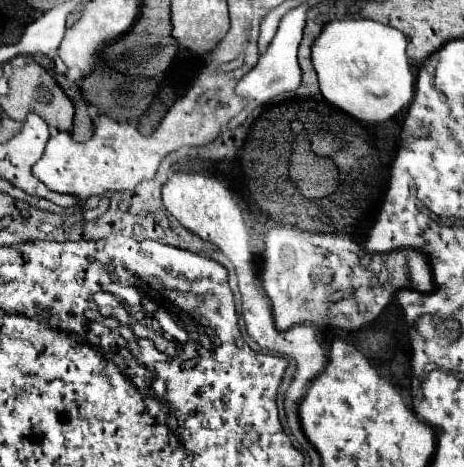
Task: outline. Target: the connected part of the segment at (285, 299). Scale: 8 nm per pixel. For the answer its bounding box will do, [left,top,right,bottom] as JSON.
[262,226,434,332]

